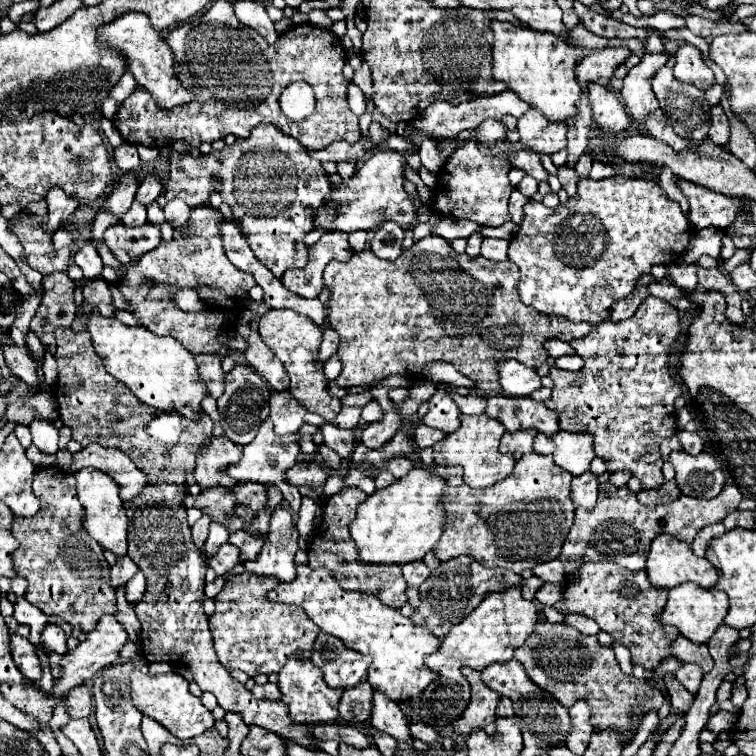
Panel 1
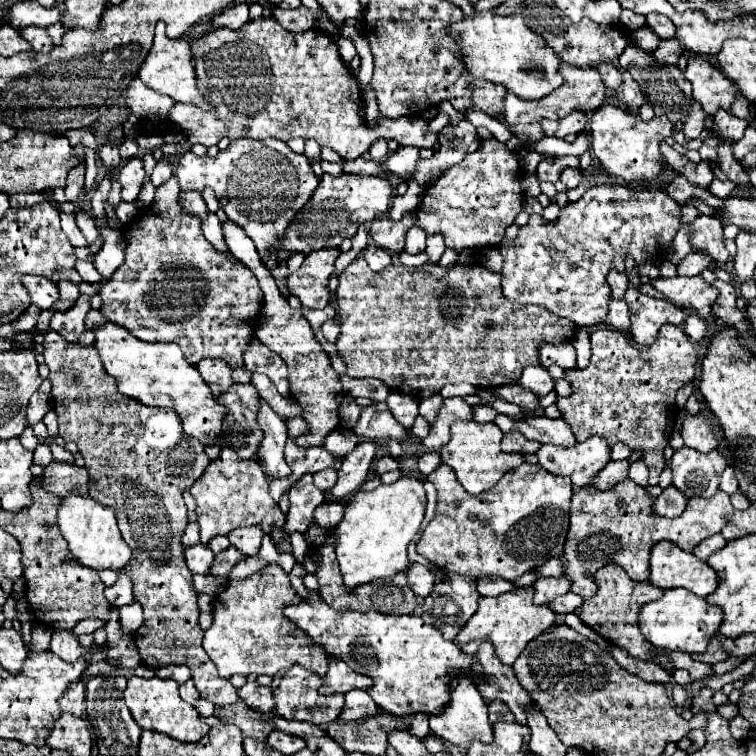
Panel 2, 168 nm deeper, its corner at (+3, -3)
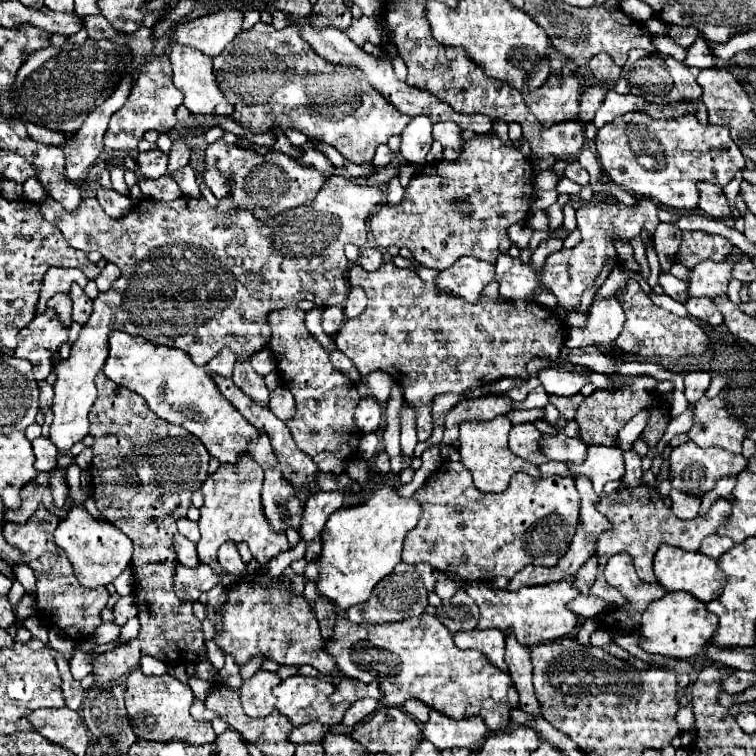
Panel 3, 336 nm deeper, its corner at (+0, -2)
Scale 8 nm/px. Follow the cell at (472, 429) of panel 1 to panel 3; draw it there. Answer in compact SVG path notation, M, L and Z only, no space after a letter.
M496 417L490 421L476 421L476 423L462 423L460 427L460 455L462 455L460 461L472 473L474 485L482 493L502 493L508 487L510 477L518 471L528 473L532 477L542 477L536 465L520 459L508 449L510 427L512 423L508 417Z

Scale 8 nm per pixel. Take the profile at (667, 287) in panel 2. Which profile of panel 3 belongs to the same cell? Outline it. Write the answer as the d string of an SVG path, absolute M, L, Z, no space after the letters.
M702 261L690 271L688 293L692 297L718 297L726 295L728 283L732 279L734 263L724 261Z

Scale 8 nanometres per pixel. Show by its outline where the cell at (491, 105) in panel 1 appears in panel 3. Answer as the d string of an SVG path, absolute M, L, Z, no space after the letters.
M564 71L564 79L556 79L556 75L552 75L548 83L542 85L538 91L524 93L524 101L540 123L554 125L578 117L582 93L584 93L582 77L568 75L568 71Z

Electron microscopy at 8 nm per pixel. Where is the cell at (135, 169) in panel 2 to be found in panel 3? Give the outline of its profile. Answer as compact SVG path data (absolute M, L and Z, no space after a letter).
M152 149L152 151L146 151L146 153L140 153L138 155L138 167L140 171L150 177L150 179L158 179L166 173L166 167L168 167L168 155L162 153L160 149Z

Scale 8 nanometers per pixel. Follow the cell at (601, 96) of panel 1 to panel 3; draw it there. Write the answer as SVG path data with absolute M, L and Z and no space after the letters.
M644 113L620 115L598 131L596 153L612 183L636 197L656 199L660 205L678 211L698 207L696 183L708 181L724 187L746 165L728 127L700 125L692 113L670 119L652 119Z

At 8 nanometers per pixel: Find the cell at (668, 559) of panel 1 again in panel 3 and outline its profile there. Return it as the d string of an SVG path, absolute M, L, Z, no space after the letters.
M662 545L656 555L654 555L654 573L658 583L666 589L666 591L686 591L692 593L696 599L700 599L702 603L708 603L716 597L722 595L722 589L726 585L726 575L720 571L716 559L702 555L702 553L692 553L692 551L684 551L672 545Z

